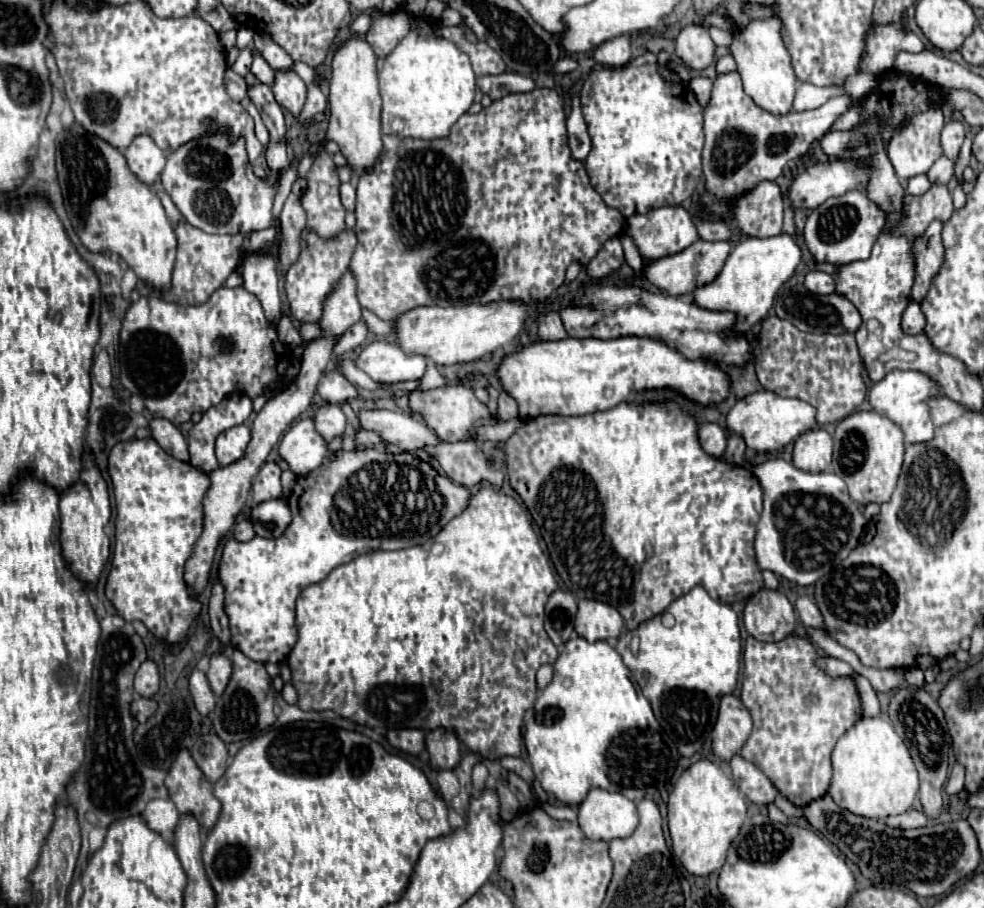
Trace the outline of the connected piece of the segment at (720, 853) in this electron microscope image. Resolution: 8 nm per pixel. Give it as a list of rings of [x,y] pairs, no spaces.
[[[701,759],[685,769],[685,773],[679,777],[673,793],[669,795],[667,809],[673,853],[679,857],[683,867],[689,873],[701,877],[719,871],[725,863],[727,849],[737,837],[747,815],[745,797],[741,795],[733,779],[727,777],[727,773],[719,765],[711,763],[709,759]]]

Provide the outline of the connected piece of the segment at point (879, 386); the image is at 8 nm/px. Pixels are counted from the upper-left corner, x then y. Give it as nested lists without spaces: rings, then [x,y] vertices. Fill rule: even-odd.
[[[891,371],[869,389],[869,403],[879,415],[893,419],[893,423],[901,427],[905,435],[905,443],[923,443],[933,439],[933,423],[931,423],[929,405],[927,405],[927,397],[931,395],[939,395],[939,387],[925,373]]]

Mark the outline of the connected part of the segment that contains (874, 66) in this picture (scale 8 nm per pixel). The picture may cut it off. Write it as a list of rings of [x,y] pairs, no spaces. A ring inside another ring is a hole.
[[[901,23],[875,25],[875,29],[869,29],[869,35],[865,35],[865,51],[861,55],[859,71],[879,75],[893,67],[893,61],[901,51],[919,53],[923,49],[921,39],[911,29],[901,31]]]

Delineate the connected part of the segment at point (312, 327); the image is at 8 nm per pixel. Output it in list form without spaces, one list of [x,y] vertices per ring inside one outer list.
[[[301,323],[299,331],[301,331],[305,341],[313,341],[313,339],[317,339],[321,335],[321,329],[319,329],[317,323]]]

